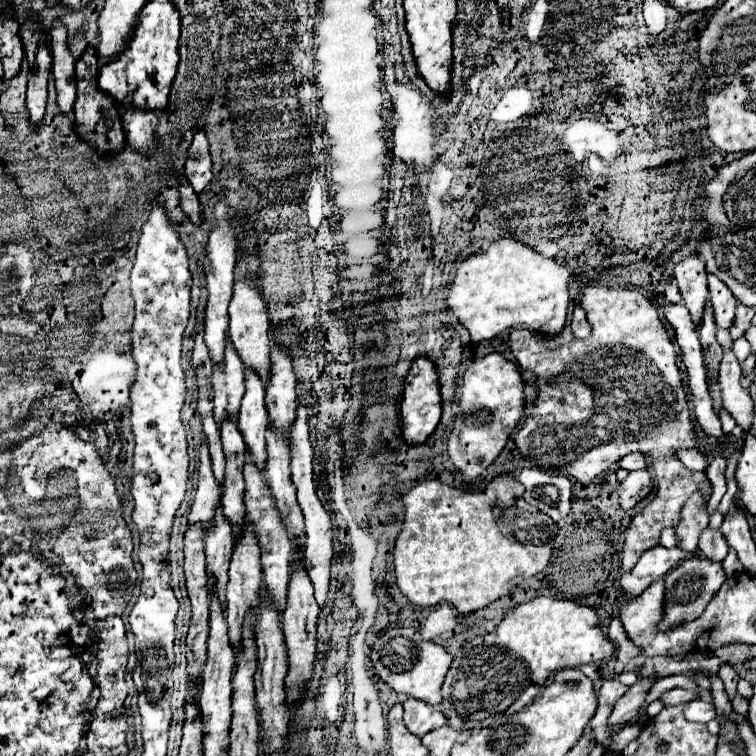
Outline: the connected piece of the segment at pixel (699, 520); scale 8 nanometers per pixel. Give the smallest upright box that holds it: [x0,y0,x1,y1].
[676,493,710,551]

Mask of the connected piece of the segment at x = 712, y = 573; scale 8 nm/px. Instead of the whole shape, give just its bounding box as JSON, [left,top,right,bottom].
[660,557,726,629]

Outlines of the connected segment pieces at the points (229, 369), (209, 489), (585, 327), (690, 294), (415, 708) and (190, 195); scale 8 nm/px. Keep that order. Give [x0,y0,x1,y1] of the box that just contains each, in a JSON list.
[[212,341,244,427],[190,443,220,531],[570,306,591,339],[674,255,708,327],[404,699,448,737],[180,183,202,225]]

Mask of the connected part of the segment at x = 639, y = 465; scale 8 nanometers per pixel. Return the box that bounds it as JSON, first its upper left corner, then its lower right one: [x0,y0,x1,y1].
[620,453,648,471]

